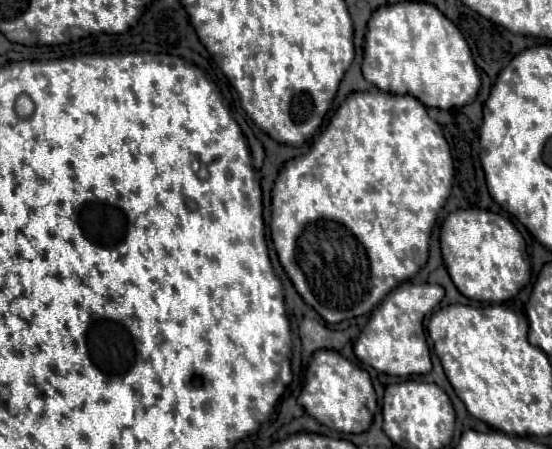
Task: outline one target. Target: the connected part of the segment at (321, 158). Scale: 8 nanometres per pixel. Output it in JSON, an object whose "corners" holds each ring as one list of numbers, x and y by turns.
{"corners":[[351,93,311,151,287,161,273,185,271,239,303,301,327,323,339,323,369,313,389,289,415,277,427,263,431,229,451,193,451,181,449,145,423,103,411,95]]}

